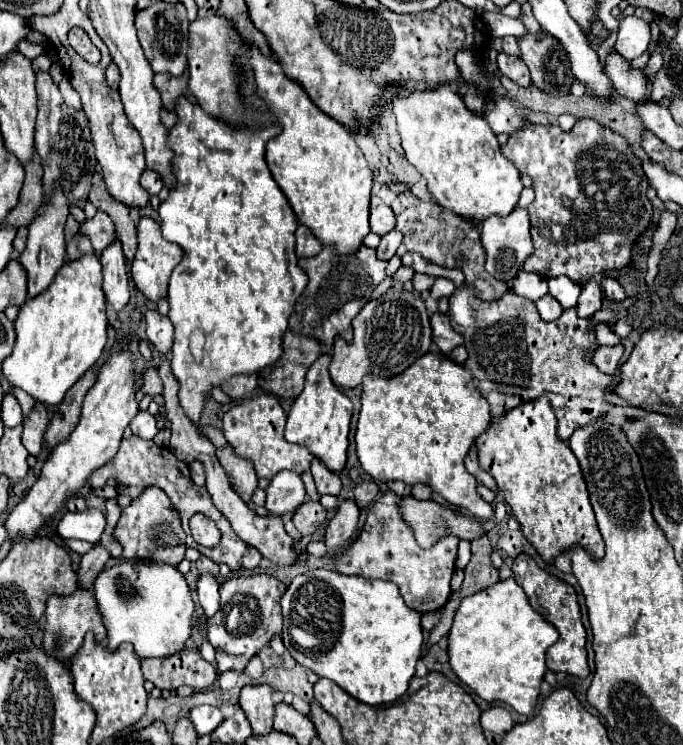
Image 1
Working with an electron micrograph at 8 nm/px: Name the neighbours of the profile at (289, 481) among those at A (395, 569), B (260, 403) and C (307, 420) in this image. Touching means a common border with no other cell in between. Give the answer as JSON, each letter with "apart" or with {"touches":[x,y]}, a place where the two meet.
{"A":"apart","B":{"touches":[285,469]},"C":"apart"}

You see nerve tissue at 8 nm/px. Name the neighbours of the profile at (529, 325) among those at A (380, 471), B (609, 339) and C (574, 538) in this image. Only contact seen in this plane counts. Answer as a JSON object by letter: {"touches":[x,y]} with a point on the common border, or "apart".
{"A":{"touches":[470,372]},"B":{"touches":[595,337]},"C":{"touches":[553,413]}}

